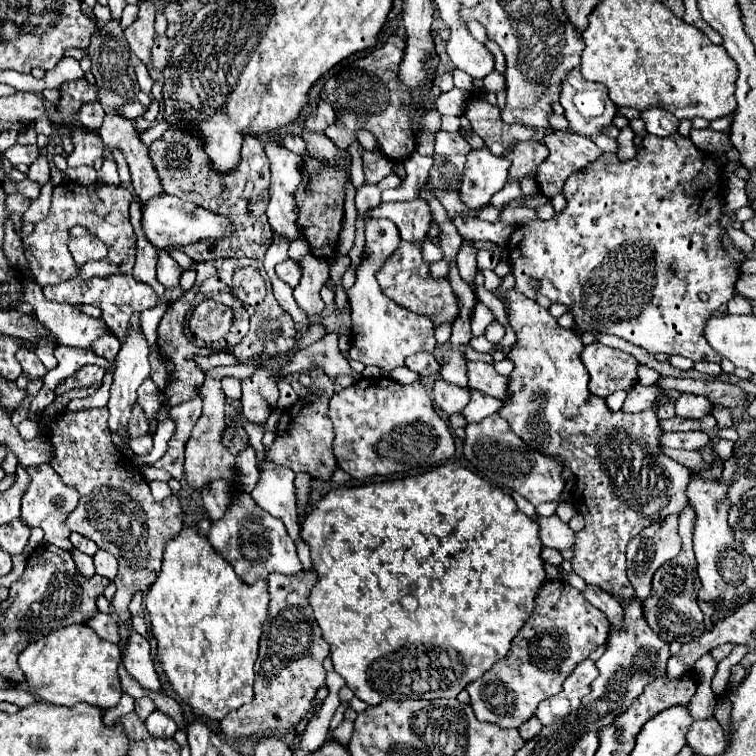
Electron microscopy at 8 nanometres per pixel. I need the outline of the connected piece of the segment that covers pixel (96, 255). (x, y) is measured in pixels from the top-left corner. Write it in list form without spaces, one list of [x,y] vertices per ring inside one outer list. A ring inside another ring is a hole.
[[[73,227],[69,233],[69,251],[77,263],[85,263],[89,259],[101,259],[108,253],[108,249],[99,239],[89,233],[85,227]]]

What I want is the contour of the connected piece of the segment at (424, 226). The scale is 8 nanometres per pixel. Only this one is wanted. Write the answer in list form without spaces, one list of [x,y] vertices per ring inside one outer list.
[[[395,201],[395,203],[381,203],[369,211],[373,219],[391,219],[401,233],[403,241],[409,243],[423,243],[429,227],[431,227],[431,213],[425,201]]]

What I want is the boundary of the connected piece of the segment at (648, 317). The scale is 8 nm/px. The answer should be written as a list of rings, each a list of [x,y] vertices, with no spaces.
[[[679,133],[669,135],[669,137],[647,135],[643,139],[643,147],[645,147],[645,151],[639,153],[639,155],[635,155],[627,163],[619,163],[613,153],[601,155],[587,169],[571,175],[565,181],[563,195],[567,199],[567,207],[565,207],[565,211],[561,215],[555,215],[549,221],[541,221],[539,219],[539,221],[527,223],[523,227],[517,227],[511,233],[511,239],[507,243],[507,249],[509,249],[511,267],[513,267],[513,273],[515,273],[515,287],[521,293],[525,293],[529,299],[533,299],[533,297],[537,297],[537,293],[541,293],[547,299],[551,299],[553,303],[561,303],[561,305],[569,307],[569,311],[573,313],[575,329],[579,333],[609,333],[609,335],[621,337],[625,341],[631,341],[631,343],[647,349],[653,355],[667,353],[667,355],[683,355],[683,357],[689,357],[695,363],[697,361],[713,361],[713,363],[719,363],[721,357],[705,341],[703,327],[705,327],[705,321],[711,317],[711,311],[713,309],[721,309],[723,313],[727,313],[727,303],[735,295],[733,293],[733,285],[735,285],[737,277],[741,275],[739,267],[743,263],[741,251],[733,245],[731,237],[723,229],[719,229],[719,225],[717,225],[717,221],[721,217],[721,191],[723,191],[723,175],[721,175],[721,169],[715,165],[713,157],[709,153],[697,149],[691,143],[689,137],[681,137]]]

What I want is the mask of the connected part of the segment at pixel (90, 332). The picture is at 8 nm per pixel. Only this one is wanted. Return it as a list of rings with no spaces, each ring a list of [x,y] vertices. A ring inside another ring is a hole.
[[[31,277],[23,279],[23,297],[25,303],[33,305],[37,321],[41,321],[43,327],[51,331],[61,345],[91,347],[95,337],[109,333],[109,327],[103,319],[93,319],[81,311],[75,311],[75,307],[47,301],[41,287]]]

